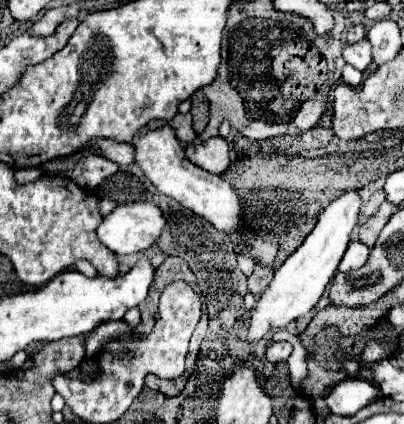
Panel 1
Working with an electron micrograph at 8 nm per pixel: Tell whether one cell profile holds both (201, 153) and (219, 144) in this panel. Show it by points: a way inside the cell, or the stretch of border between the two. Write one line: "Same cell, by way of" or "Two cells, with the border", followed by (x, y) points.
Same cell, by way of (210, 150)

